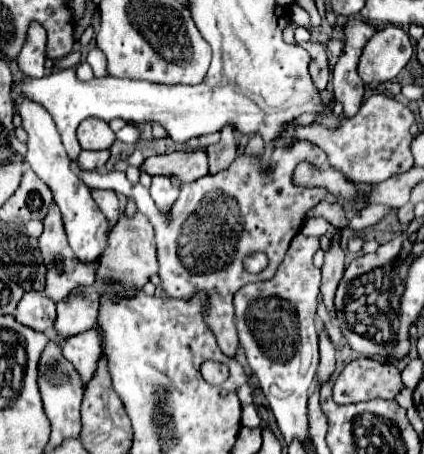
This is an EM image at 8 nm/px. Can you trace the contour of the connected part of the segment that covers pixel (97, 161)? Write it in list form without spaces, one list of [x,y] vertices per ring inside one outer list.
[[[81,151],[79,157],[75,159],[75,163],[83,169],[83,171],[95,171],[99,167],[103,167],[109,159],[109,151]]]

